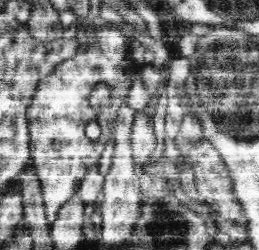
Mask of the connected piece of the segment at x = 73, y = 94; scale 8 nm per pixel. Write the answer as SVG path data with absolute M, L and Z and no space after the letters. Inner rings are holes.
M102 28L97 45L87 42L81 46L77 56L59 64L49 76L40 84L41 90L29 109L29 131L31 131L30 154L39 172L45 196L45 216L47 228L51 234L51 226L57 220L57 210L61 204L73 195L75 189L83 180L87 168L101 156L105 142L111 138L107 128L107 118L115 116L119 94L127 94L128 76L134 69L134 63L129 52L127 37L118 28ZM105 84L109 90L109 106L91 106L91 94ZM97 122L101 128L99 138L91 140L87 136L87 124Z

